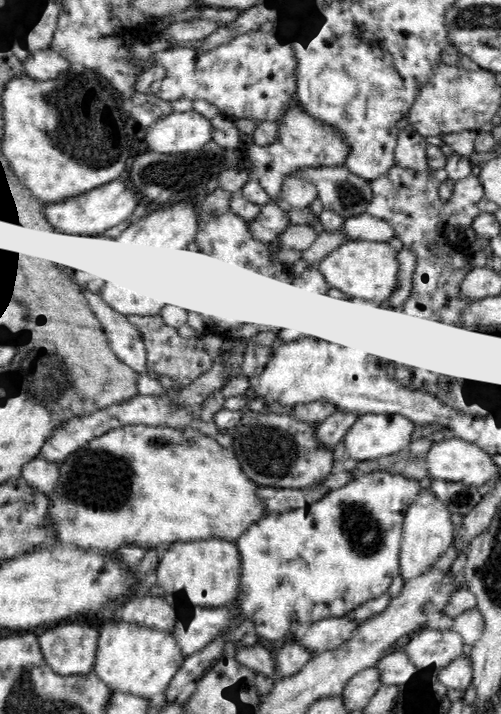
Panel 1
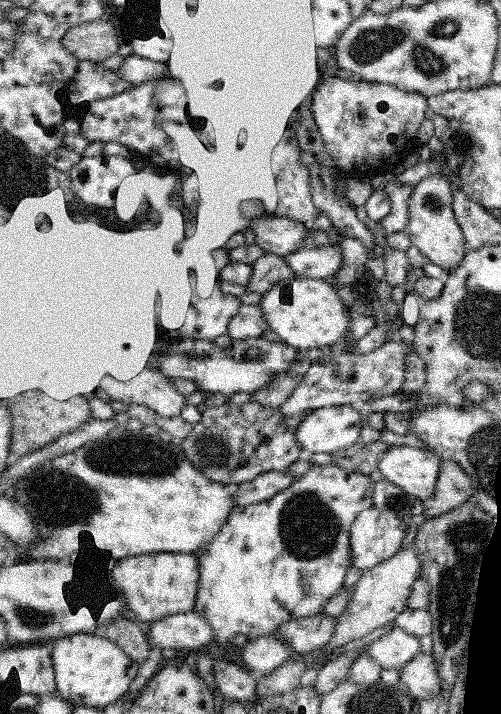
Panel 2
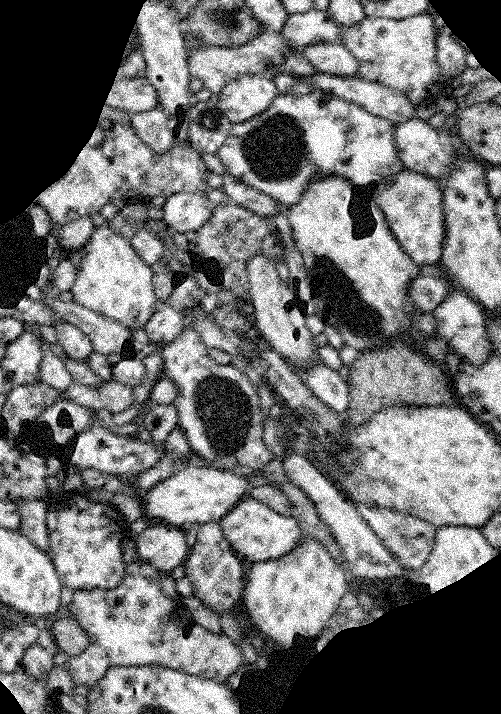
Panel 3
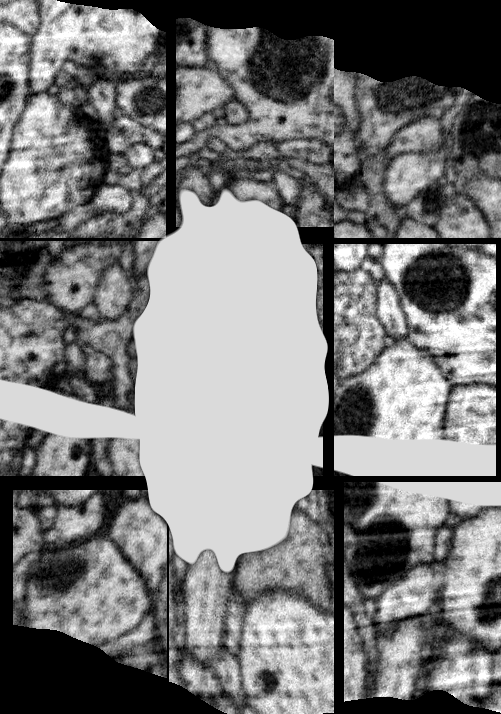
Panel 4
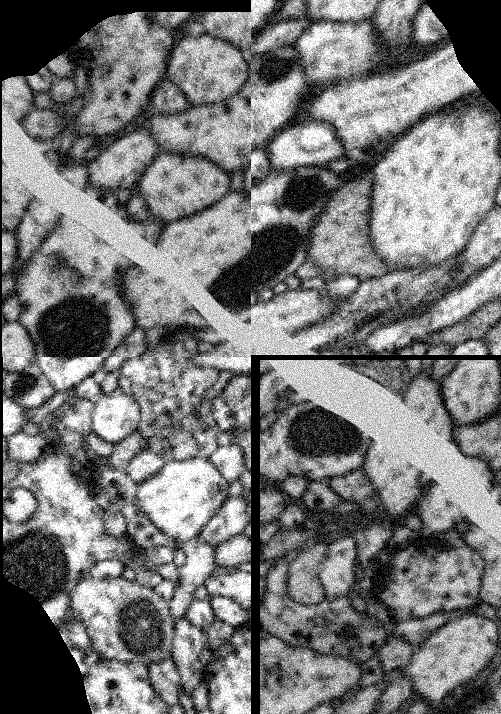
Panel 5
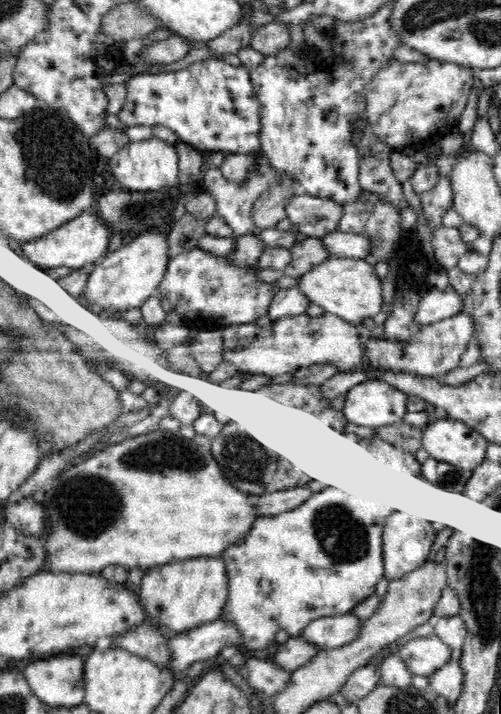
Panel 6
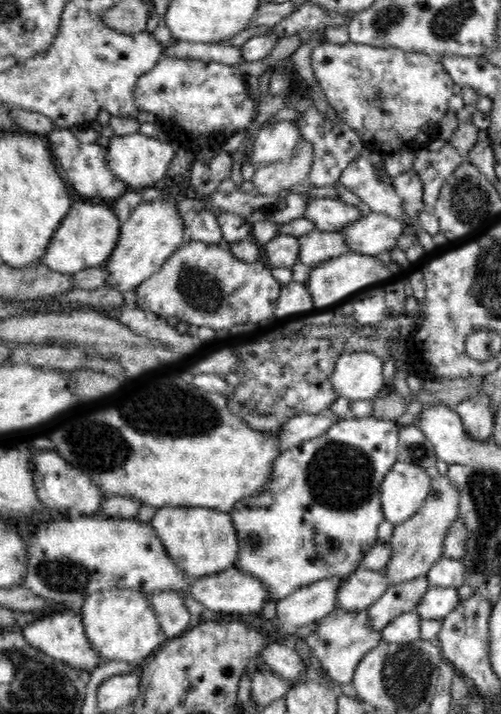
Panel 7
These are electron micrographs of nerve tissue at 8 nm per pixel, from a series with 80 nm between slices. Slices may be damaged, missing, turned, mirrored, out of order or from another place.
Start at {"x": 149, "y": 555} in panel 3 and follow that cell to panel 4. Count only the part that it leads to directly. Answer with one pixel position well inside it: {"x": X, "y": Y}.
{"x": 62, "y": 462}

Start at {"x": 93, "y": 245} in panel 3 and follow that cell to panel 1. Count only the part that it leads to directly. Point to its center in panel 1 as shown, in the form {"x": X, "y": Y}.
{"x": 367, "y": 270}

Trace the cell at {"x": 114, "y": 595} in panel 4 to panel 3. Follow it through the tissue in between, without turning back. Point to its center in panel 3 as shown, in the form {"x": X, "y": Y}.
{"x": 291, "y": 598}

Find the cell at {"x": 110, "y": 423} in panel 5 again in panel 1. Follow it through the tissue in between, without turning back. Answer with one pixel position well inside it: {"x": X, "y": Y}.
{"x": 373, "y": 436}

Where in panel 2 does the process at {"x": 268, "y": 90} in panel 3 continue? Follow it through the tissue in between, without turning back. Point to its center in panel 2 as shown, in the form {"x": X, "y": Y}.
{"x": 377, "y": 536}

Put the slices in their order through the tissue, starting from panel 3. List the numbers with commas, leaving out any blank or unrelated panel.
3, 5, 7, 4, 2, 6, 1

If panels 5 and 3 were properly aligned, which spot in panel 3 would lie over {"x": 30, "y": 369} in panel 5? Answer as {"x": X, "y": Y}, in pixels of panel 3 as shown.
{"x": 227, "y": 122}

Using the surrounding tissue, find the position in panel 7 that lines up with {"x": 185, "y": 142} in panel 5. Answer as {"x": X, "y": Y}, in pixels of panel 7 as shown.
{"x": 182, "y": 573}

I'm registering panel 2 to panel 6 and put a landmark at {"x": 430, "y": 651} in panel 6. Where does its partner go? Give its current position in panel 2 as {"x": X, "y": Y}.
{"x": 392, "y": 645}

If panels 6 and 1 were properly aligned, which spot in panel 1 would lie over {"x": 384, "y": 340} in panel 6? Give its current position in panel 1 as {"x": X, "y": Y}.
{"x": 401, "y": 370}

